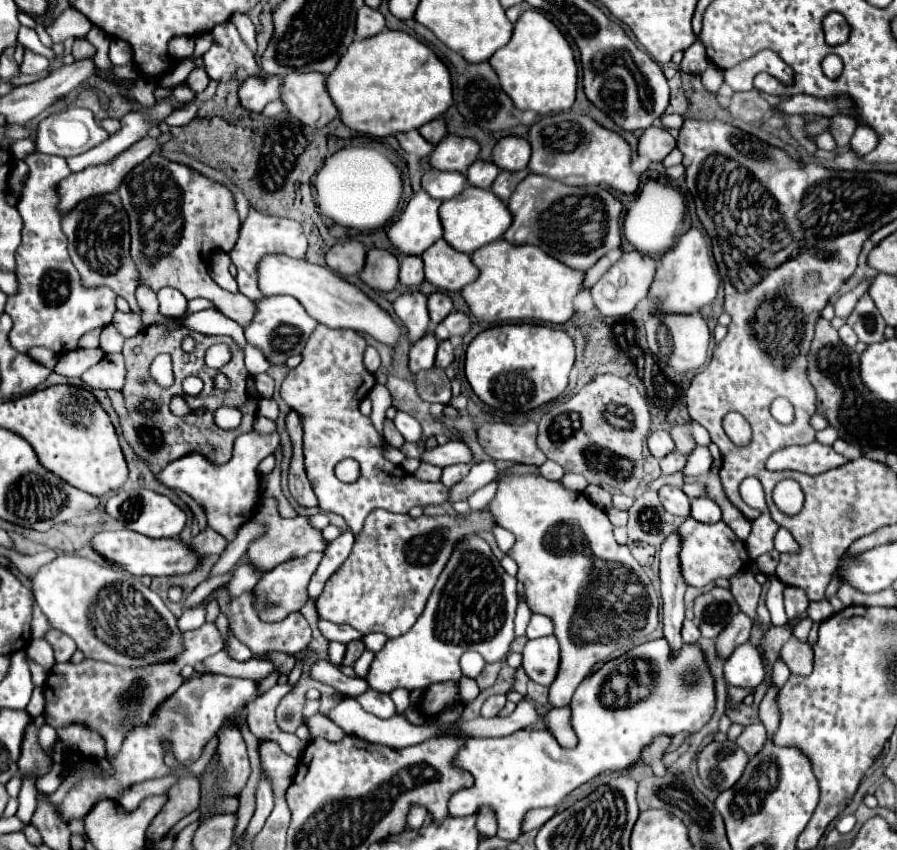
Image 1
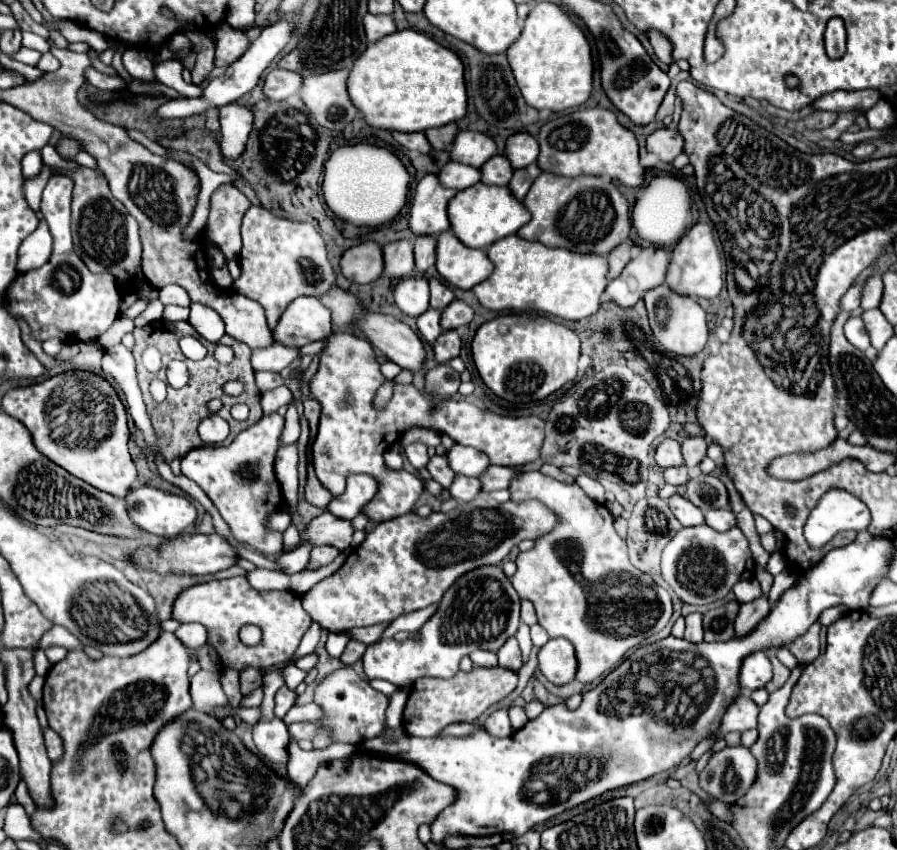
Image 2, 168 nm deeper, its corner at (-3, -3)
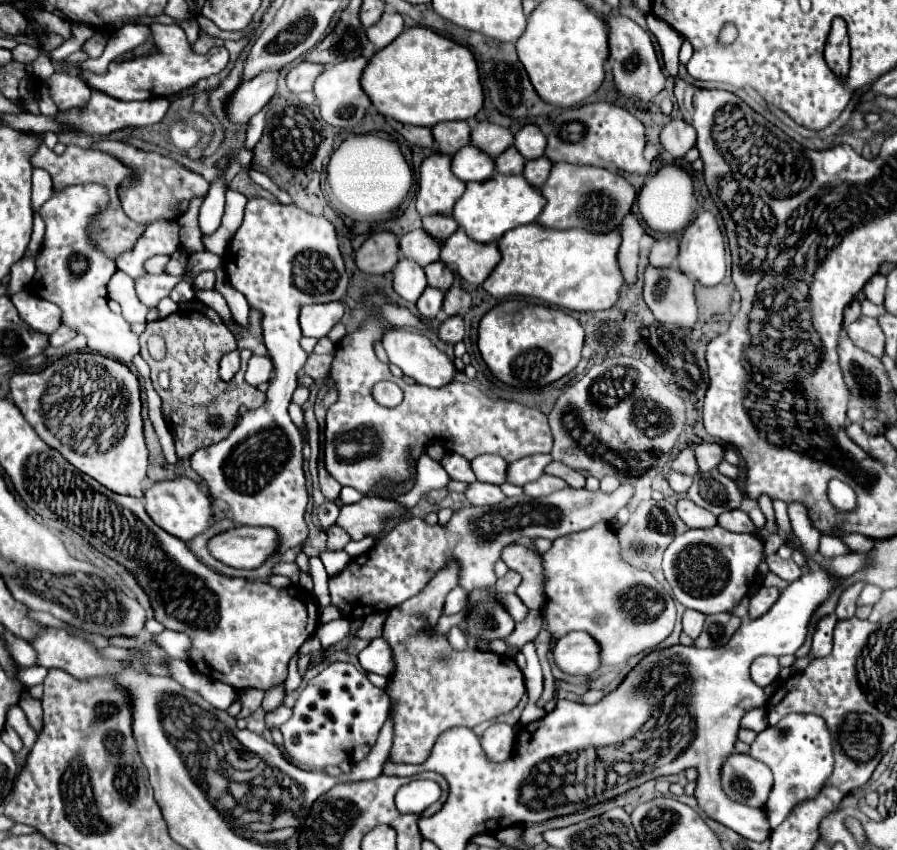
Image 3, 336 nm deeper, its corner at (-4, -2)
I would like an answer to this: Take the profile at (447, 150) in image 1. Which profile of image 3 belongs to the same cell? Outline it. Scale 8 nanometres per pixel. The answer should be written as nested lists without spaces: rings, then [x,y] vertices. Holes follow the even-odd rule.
[[[487,120],[477,122],[471,136],[473,136],[471,138],[473,144],[483,148],[491,156],[499,156],[513,144],[513,134],[507,128],[495,124],[495,122],[487,122]]]

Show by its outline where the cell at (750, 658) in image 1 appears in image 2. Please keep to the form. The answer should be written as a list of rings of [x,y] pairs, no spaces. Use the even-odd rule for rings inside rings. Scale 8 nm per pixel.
[[[754,651],[742,661],[738,673],[738,683],[742,689],[750,689],[750,691],[762,689],[770,679],[772,679],[772,665],[764,651]]]

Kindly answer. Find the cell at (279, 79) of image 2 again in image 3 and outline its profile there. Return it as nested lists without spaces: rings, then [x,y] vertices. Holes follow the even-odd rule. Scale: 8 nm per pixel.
[[[299,62],[297,66],[293,66],[287,74],[287,86],[293,94],[305,92],[305,90],[313,90],[313,82],[315,78],[325,70],[323,64],[313,64],[313,62]]]

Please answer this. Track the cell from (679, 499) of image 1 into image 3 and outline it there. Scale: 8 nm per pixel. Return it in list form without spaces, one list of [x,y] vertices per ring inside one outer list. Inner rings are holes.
[[[681,498],[677,502],[677,512],[689,528],[713,528],[713,526],[717,526],[717,516],[713,516],[709,510],[699,508],[691,500]]]

